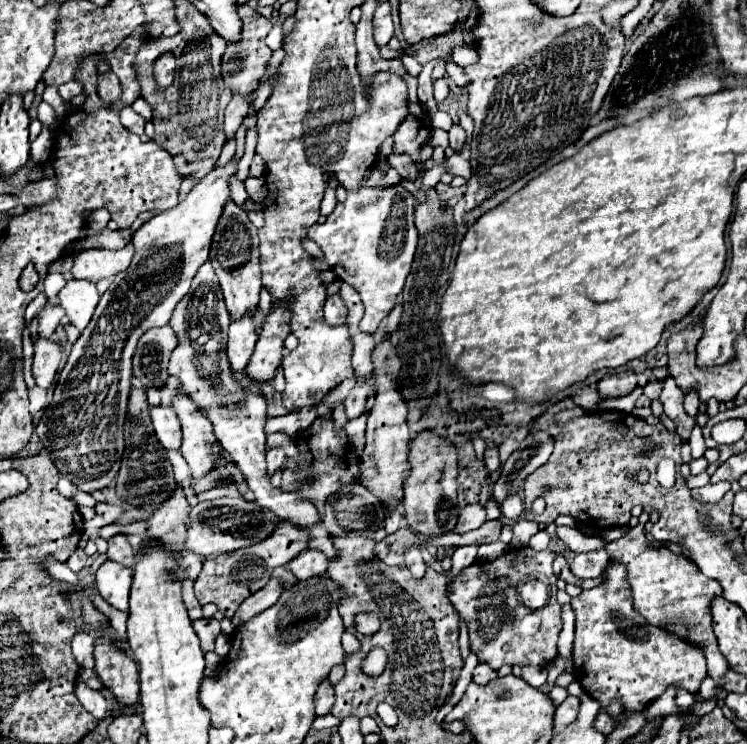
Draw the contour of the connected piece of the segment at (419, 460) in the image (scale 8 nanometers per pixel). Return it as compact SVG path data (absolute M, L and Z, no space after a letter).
M422 432L410 442L412 474L408 482L404 482L404 502L400 502L400 508L404 510L410 530L426 534L426 536L440 536L454 530L458 522L456 456L458 456L456 448L444 438L434 436L432 432Z

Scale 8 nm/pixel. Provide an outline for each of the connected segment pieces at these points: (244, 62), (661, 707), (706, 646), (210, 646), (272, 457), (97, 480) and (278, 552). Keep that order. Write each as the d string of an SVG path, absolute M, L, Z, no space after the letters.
M248 4L238 6L238 10L240 10L240 18L244 22L244 34L242 34L242 40L236 46L226 46L226 52L222 56L222 76L224 76L224 82L232 88L234 94L248 94L248 92L258 88L258 82L264 76L266 64L272 56L272 50L264 42L264 38L272 30L272 22Z
M668 688L666 694L662 694L660 698L656 698L656 702L652 702L644 714L648 716L648 720L652 720L654 716L658 714L672 714L672 712L678 712L678 706L674 702L674 694L676 694L676 688Z
M642 524L632 528L626 536L606 544L606 552L612 554L612 560L628 566L628 580L632 586L636 610L648 622L664 626L664 630L676 634L678 638L700 646L708 660L708 676L720 680L722 674L728 670L728 664L718 650L718 642L712 632L710 604L714 598L722 596L722 586L716 580L700 574L698 566L690 558L674 554L664 546L650 544L642 530Z
M202 618L202 620L194 622L194 630L200 638L200 648L204 652L214 650L214 640L220 634L220 622L214 618Z
M270 448L268 452L266 452L266 462L268 462L268 474L272 476L278 468L280 468L280 464L286 460L286 454L282 452L282 450L278 450L278 448Z
M234 158L222 166L212 170L204 180L200 180L188 198L180 202L176 208L166 210L146 222L140 230L134 232L134 258L126 272L116 276L116 284L112 284L100 298L96 312L82 332L82 336L74 342L72 352L64 370L60 372L60 380L56 384L54 400L50 408L44 412L42 420L36 426L36 432L48 450L52 462L74 486L82 492L96 492L112 486L114 478L120 470L120 460L124 452L124 422L128 412L128 398L132 388L132 356L136 352L136 344L140 336L156 326L166 326L174 306L188 294L190 282L196 276L198 268L208 260L212 236L216 232L216 224L224 206L230 202L230 178L236 174Z
M280 522L276 534L272 538L266 538L264 542L258 542L256 546L248 546L244 550L234 550L230 554L216 554L208 556L204 562L204 568L200 576L194 582L194 594L198 602L204 604L216 604L218 610L232 618L238 606L254 592L258 592L264 584L268 584L274 568L288 564L292 558L296 558L302 550L306 550L306 534L308 530L296 530L290 522Z

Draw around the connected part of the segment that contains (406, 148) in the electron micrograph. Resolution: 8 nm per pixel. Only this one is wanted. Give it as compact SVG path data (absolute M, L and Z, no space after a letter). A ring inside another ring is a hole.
M408 115L396 130L395 135L392 136L394 154L408 154L416 166L422 162L420 149L428 142L428 138L416 138L419 128L419 121Z

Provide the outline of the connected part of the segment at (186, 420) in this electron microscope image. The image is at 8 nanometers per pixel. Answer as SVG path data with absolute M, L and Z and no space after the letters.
M184 394L174 396L172 408L180 418L182 434L184 434L180 452L188 462L192 476L202 478L218 466L218 460L222 456L212 422L204 414L200 414L194 402Z

